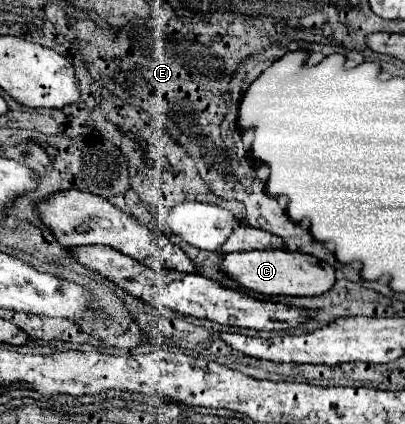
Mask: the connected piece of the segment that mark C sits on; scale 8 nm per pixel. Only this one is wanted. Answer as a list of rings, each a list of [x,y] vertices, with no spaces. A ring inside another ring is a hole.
[[[284,249],[268,251],[244,251],[244,253],[226,253],[222,255],[222,273],[236,281],[238,285],[262,293],[262,295],[322,295],[334,281],[336,271],[332,265],[308,255],[308,253],[290,253]]]

